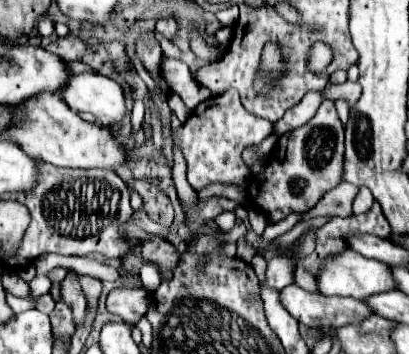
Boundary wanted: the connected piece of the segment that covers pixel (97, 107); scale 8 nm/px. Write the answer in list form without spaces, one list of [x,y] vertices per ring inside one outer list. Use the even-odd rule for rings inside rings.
[[[90,71],[70,75],[66,85],[60,89],[60,95],[72,111],[88,111],[106,127],[118,123],[126,111],[120,83]]]

